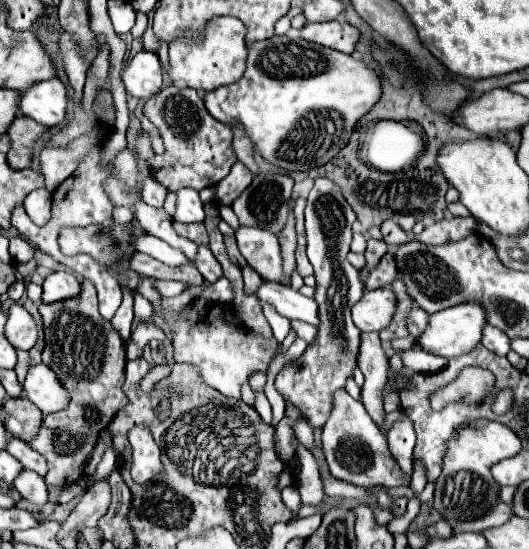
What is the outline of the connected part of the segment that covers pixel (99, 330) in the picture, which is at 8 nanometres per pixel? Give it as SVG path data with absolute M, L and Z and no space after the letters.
M82 281L82 289L74 299L74 305L70 305L70 299L42 303L38 311L42 315L46 339L42 363L56 373L62 385L66 385L70 403L66 409L46 415L42 429L28 445L48 461L46 485L62 489L82 475L80 467L94 449L100 431L108 427L116 411L126 403L126 395L122 393L126 343L112 323L98 313L98 297L92 281Z

